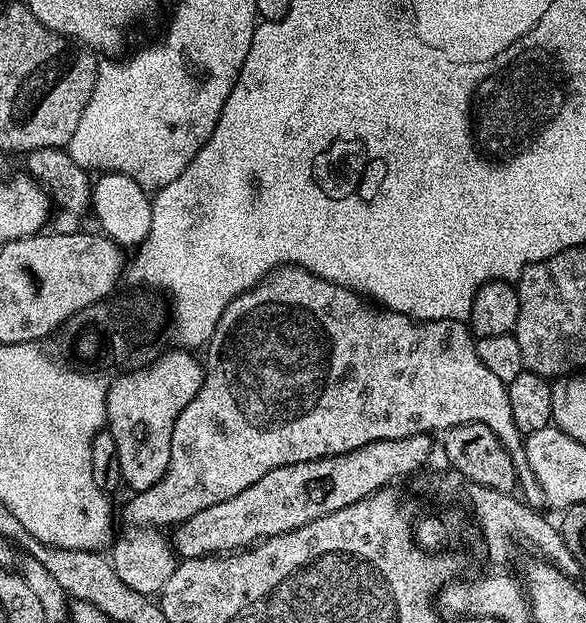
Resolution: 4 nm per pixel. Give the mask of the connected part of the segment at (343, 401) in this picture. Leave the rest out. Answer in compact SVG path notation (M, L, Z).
M283 266L274 269L265 280L237 296L228 305L209 344L205 345L205 352L205 376L199 392L184 407L183 412L176 418L175 425L172 426L170 468L158 484L146 492L131 495L131 500L126 504L126 520L130 523L131 529L166 530L166 527L169 529L171 526L183 524L185 520L190 520L196 514L200 514L200 510L208 510L208 506L216 506L220 502L240 494L240 490L248 490L248 486L252 486L252 482L264 478L264 474L268 474L268 470L276 470L280 466L309 460L322 460L325 456L339 456L377 440L408 438L412 434L435 434L434 432L442 434L446 429L455 428L461 424L488 426L488 430L492 430L492 434L496 434L500 446L504 446L504 450L512 458L518 475L516 488L519 493L522 491L521 499L535 510L541 509L546 504L544 492L540 490L540 484L536 482L536 476L532 474L532 466L528 466L524 434L516 426L516 418L512 418L512 406L508 402L508 387L500 382L500 378L496 378L496 374L492 374L492 370L488 370L488 366L484 366L484 362L480 362L480 354L476 354L475 337L463 321L413 320L412 317L399 312L379 310L367 303L357 292L352 292L344 286L314 276L303 268Z

